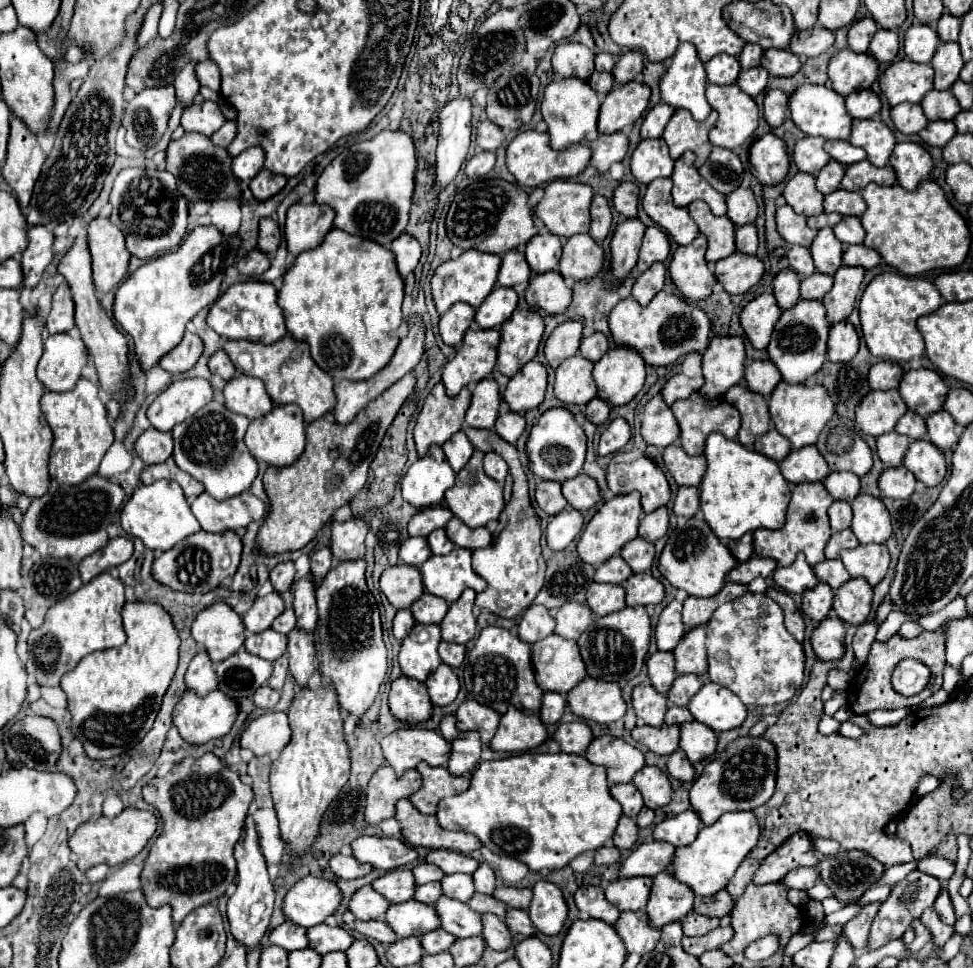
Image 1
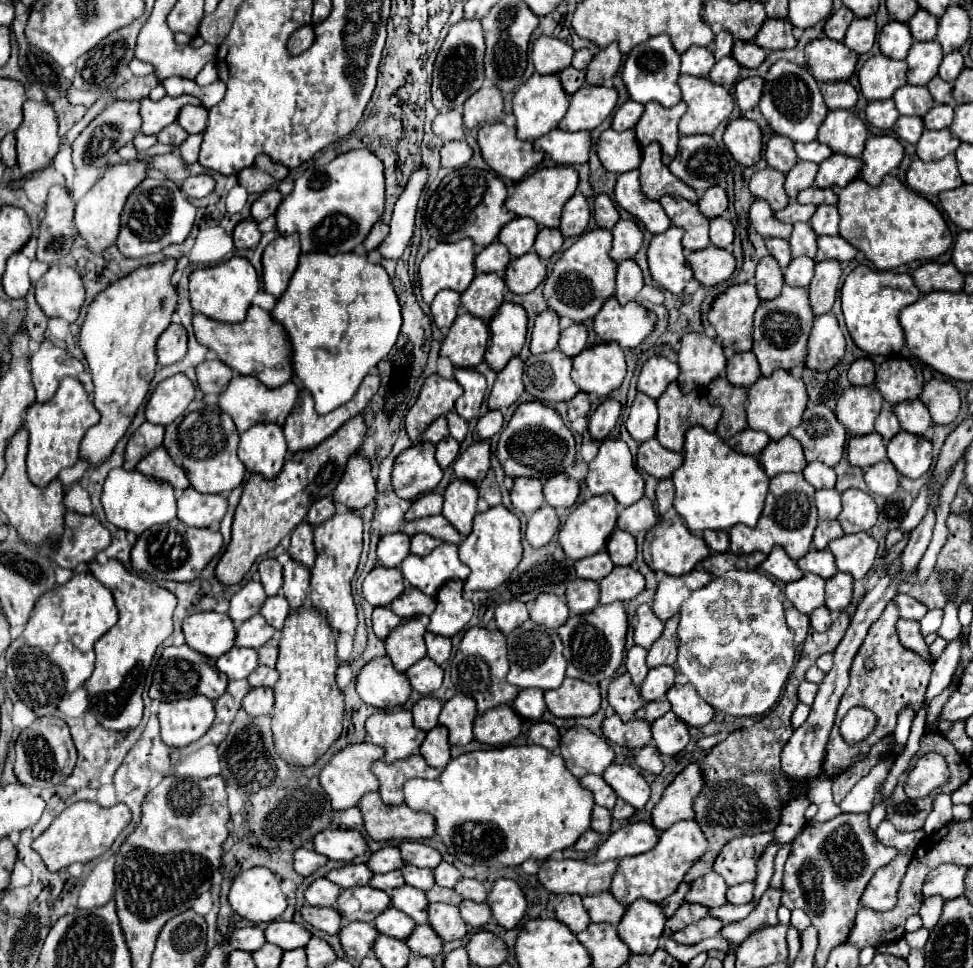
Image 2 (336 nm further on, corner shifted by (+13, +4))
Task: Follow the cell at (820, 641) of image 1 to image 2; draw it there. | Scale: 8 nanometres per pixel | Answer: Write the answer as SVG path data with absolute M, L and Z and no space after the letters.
M818 607L812 615L810 615L810 625L814 631L824 633L830 625L832 625L832 613L826 607Z

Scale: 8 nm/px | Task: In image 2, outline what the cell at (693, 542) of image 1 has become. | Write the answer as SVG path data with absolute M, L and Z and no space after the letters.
M674 515L668 521L660 521L652 533L648 535L648 545L646 545L646 563L652 571L664 571L666 575L674 575L674 577L682 577L688 575L690 571L694 571L694 567L704 561L704 557L710 555L708 545L704 543L702 537L696 537L688 531L688 527L684 525L684 521Z

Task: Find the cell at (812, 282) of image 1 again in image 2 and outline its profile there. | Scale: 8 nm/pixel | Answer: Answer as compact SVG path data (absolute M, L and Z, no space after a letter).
M796 257L784 271L784 281L790 287L808 287L814 277L814 261L808 257Z

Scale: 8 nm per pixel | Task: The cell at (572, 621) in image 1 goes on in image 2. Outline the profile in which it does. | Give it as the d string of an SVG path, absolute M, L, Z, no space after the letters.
M542 593L540 597L536 597L530 609L530 619L548 629L558 629L560 625L564 625L568 615L570 615L568 605L552 593Z

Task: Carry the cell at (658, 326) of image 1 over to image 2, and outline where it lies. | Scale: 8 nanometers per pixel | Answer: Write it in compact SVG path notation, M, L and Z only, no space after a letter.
M610 297L594 317L596 335L604 343L620 343L622 349L638 347L646 337L654 333L654 329L656 319L646 307L642 307L636 301L620 305L616 297Z

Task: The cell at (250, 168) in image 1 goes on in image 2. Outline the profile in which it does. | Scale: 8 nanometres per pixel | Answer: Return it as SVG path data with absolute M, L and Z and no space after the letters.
M196 175L196 177L188 177L182 185L182 191L190 197L204 197L208 193L212 193L212 189L216 187L216 181L210 175Z

